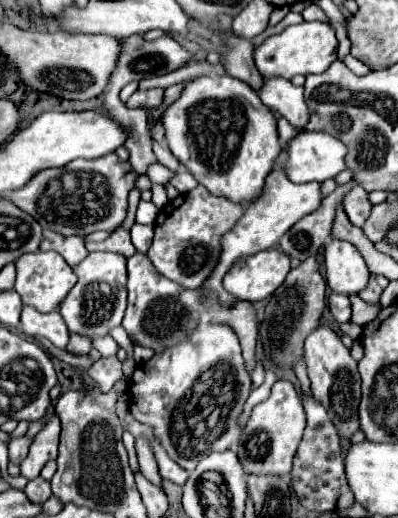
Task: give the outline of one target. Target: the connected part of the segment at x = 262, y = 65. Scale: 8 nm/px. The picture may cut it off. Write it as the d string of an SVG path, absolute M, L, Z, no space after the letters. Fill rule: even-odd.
M310 21L310 23L300 23L300 25L290 25L286 27L280 35L274 35L266 39L260 47L254 49L254 61L258 71L264 77L288 77L292 79L294 75L310 75L310 73L324 73L332 61L338 59L336 55L338 49L338 39L330 23L324 21Z

